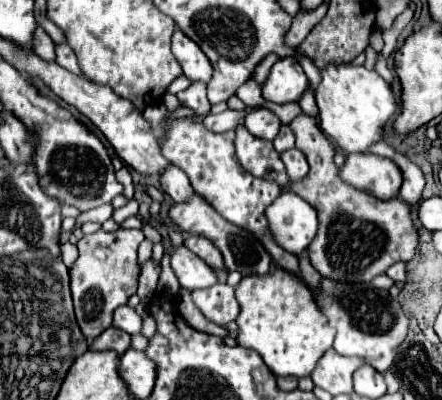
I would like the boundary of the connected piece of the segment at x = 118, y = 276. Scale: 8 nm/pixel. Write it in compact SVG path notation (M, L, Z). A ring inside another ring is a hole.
M100 229L92 235L84 235L78 241L80 257L70 267L70 287L76 319L86 337L96 339L102 331L106 331L112 325L114 309L128 303L128 297L136 293L140 275L136 251L142 241L144 233L138 229L118 229L112 233Z

